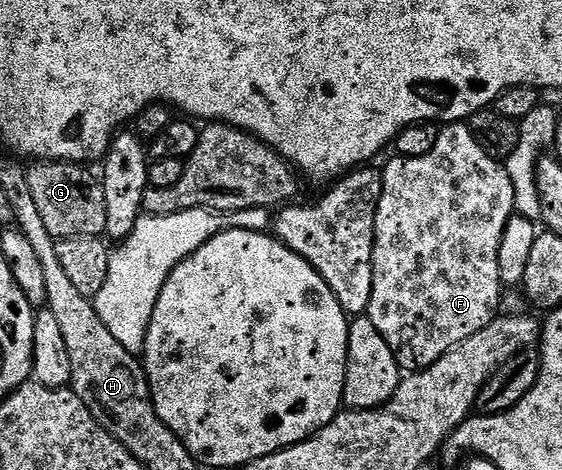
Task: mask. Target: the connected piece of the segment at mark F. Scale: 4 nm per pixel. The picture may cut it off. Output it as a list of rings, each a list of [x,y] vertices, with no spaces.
[[[463,121],[446,124],[440,130],[437,145],[433,145],[433,149],[425,157],[409,157],[408,159],[391,157],[387,167],[382,168],[382,172],[383,188],[381,201],[377,205],[375,248],[373,249],[373,297],[369,301],[366,316],[377,327],[377,332],[381,333],[381,336],[388,342],[389,349],[393,351],[393,357],[399,362],[404,372],[423,371],[429,365],[441,361],[445,353],[469,341],[473,333],[481,333],[485,325],[489,325],[497,318],[497,312],[500,310],[498,309],[499,291],[501,292],[497,253],[501,250],[501,233],[505,233],[505,225],[511,220],[511,216],[516,214],[513,181],[509,181],[506,166],[500,160],[489,157],[485,149],[481,149],[470,126]]]

